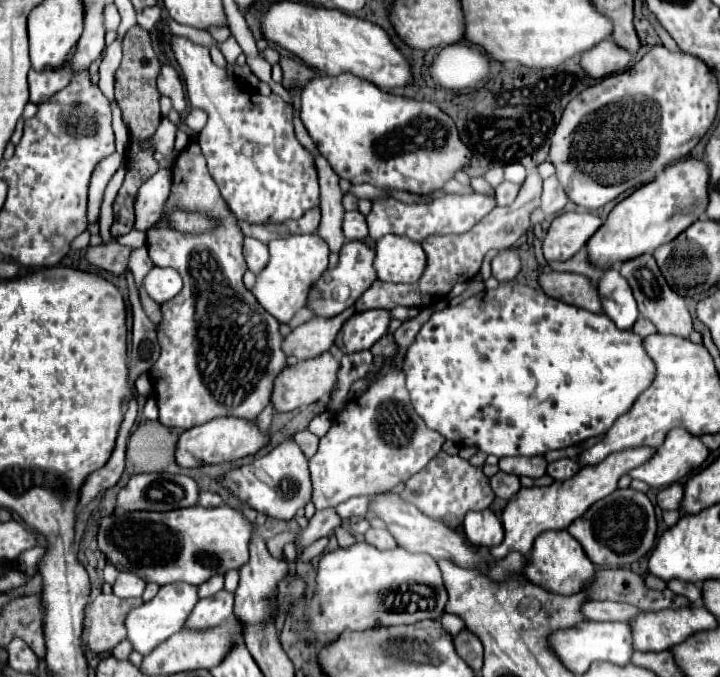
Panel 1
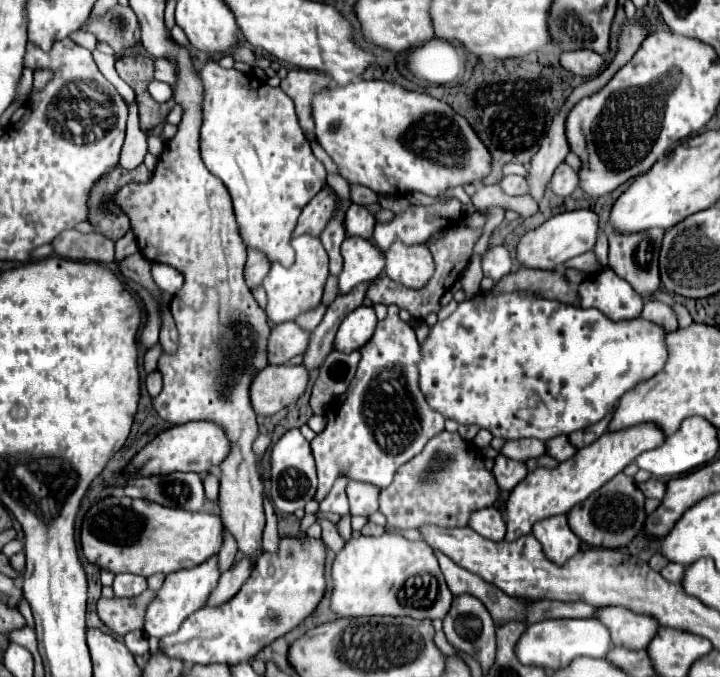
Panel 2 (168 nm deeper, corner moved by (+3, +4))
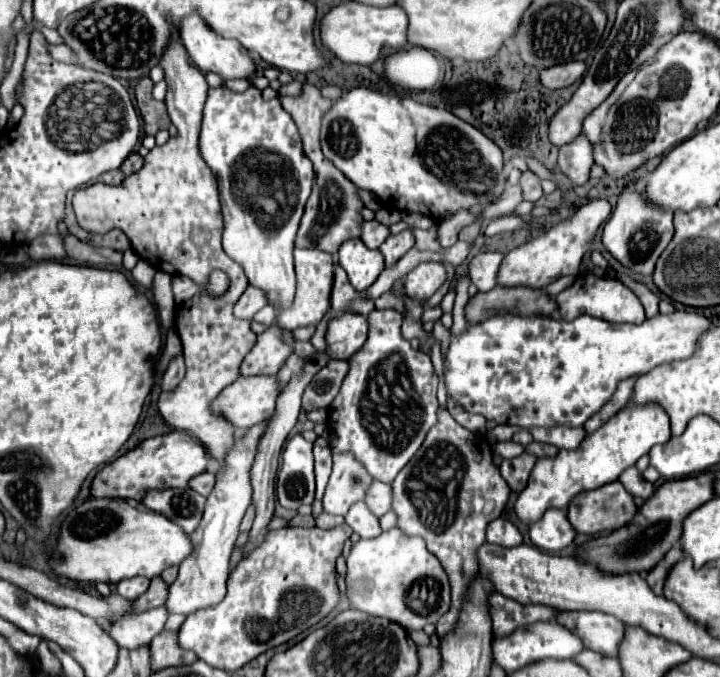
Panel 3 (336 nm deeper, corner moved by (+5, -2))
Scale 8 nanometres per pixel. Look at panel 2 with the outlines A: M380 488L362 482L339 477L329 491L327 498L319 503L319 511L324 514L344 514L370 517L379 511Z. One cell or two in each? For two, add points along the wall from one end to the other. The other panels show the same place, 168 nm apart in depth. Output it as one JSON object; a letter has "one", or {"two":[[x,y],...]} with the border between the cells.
{"A":{"two":[[349,480],[344,487],[349,512]]}}

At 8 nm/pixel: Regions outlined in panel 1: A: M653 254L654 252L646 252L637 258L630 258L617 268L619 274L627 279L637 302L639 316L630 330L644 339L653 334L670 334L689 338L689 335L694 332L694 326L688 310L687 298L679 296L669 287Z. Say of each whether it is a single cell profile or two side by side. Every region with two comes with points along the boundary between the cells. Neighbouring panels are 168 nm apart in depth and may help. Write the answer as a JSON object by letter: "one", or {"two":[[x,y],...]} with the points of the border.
{"A":{"two":[[639,315],[649,320],[658,333]]}}

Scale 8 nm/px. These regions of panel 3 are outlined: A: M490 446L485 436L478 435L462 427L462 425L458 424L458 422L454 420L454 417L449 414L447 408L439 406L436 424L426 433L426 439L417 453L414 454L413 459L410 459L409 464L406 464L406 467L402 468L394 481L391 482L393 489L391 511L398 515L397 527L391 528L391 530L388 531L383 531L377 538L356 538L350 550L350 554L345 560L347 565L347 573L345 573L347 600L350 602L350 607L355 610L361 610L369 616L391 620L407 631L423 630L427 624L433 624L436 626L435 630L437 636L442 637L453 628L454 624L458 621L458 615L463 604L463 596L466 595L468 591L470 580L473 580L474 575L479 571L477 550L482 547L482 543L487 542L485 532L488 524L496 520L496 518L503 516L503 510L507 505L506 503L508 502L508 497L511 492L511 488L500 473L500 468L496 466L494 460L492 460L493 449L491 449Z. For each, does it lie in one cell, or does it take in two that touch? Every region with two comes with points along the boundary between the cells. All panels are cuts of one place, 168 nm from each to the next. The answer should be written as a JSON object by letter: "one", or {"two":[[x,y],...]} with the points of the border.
{"A":{"two":[[396,527],[410,535],[418,535],[440,561],[447,575],[450,605],[435,624]]}}

